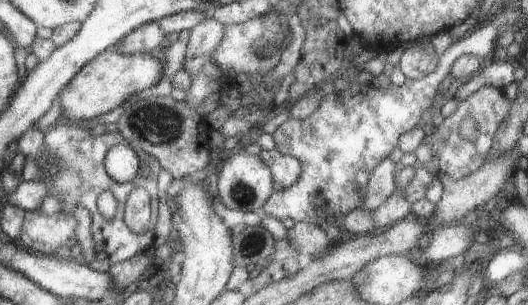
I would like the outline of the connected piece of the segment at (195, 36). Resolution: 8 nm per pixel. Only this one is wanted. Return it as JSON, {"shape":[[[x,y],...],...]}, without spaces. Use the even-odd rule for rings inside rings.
{"shape":[[[208,17],[191,31],[184,55],[184,69],[191,77],[207,75],[213,79],[223,79],[223,69],[213,61],[215,49],[221,45],[227,26],[215,18]]]}

